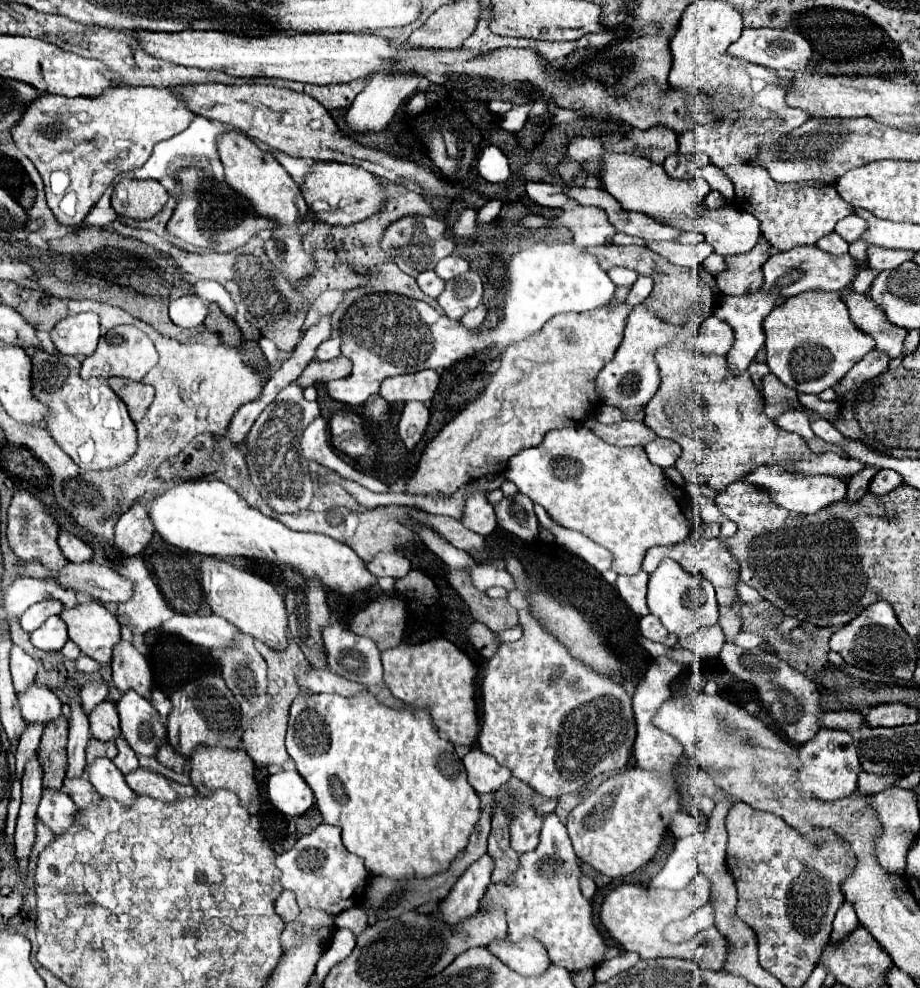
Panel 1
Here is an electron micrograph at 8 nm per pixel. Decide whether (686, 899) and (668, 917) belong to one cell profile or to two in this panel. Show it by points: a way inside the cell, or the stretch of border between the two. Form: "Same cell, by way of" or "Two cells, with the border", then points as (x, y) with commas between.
Same cell, by way of (675, 906)

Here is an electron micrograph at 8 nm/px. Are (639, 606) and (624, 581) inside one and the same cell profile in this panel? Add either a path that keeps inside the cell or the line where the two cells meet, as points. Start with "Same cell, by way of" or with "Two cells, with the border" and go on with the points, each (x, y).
Same cell, by way of (632, 591)

